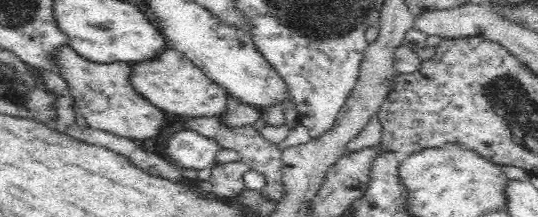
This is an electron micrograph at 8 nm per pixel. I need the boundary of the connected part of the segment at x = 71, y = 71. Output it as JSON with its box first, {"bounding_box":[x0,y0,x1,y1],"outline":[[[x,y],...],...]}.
{"bounding_box":[49,44,164,140],"outline":[[[65,44],[49,52],[50,67],[59,74],[79,106],[88,127],[104,130],[118,137],[147,140],[155,138],[164,124],[164,112],[145,100],[129,83],[130,64],[90,62]]]}

